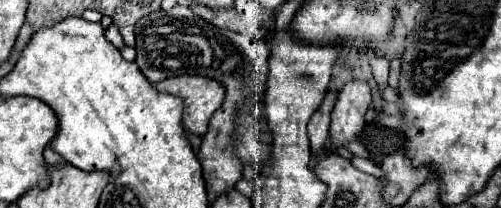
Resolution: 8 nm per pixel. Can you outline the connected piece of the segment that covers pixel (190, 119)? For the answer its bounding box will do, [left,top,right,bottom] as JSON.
[157,76,225,136]

